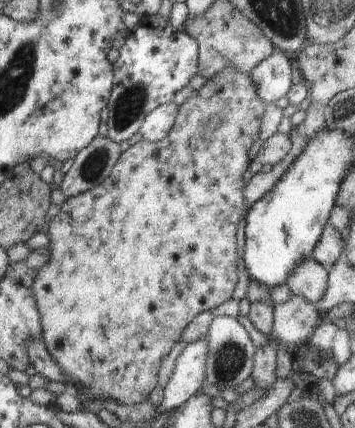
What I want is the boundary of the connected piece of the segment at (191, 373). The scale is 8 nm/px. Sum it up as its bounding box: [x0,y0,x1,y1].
[161,338,208,411]

